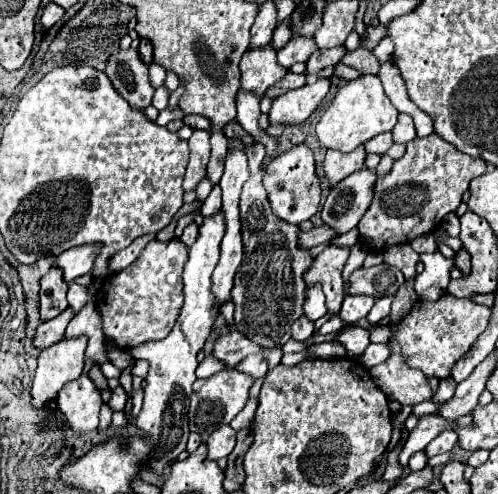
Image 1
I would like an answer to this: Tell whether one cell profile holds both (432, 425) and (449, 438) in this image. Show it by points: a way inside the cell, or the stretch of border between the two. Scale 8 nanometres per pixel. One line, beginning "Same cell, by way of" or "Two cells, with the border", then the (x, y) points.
Two cells, with the border (425, 451), (425, 448), (441, 432), (444, 432), (445, 430), (456, 431)

